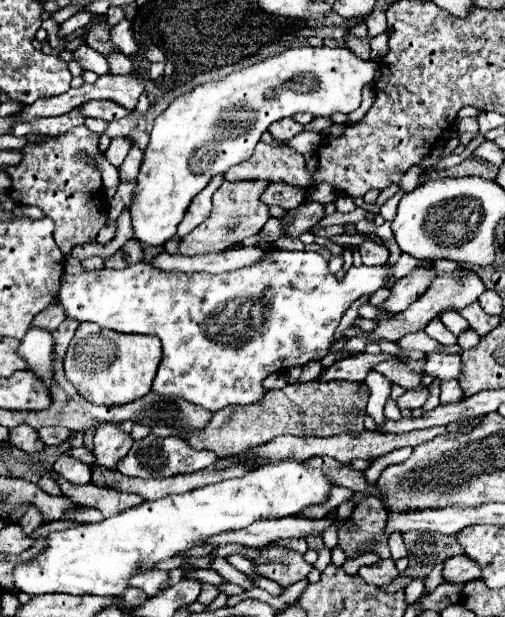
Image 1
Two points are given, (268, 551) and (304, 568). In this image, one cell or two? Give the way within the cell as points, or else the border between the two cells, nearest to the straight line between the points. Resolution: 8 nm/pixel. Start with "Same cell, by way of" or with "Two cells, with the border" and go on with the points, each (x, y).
Same cell, by way of (286, 559)

